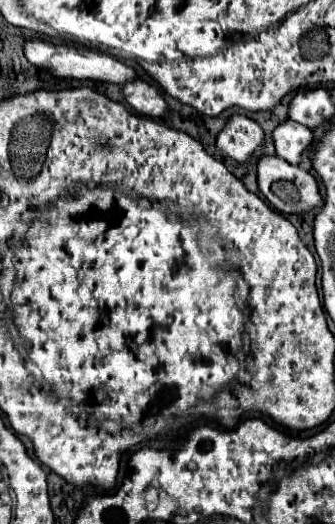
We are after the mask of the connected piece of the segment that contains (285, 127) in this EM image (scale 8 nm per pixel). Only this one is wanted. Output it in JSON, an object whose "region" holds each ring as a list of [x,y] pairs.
{"region":[[[285,121],[273,131],[273,141],[281,159],[289,161],[291,165],[299,165],[303,153],[313,145],[313,133],[295,121]]]}

